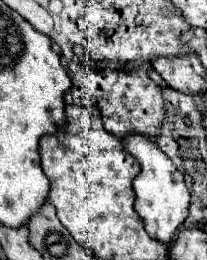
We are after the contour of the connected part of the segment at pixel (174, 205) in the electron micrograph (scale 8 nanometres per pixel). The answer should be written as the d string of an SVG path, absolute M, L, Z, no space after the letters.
M133 133L129 137L125 135L123 145L125 145L125 149L129 149L129 155L133 155L141 165L139 175L133 179L133 189L137 195L135 209L141 215L141 219L145 221L147 233L151 237L167 243L173 237L173 233L177 231L177 227L185 221L187 207L189 207L189 191L185 187L183 173L159 149L159 145L153 139L145 139L145 135L137 135L137 133Z

